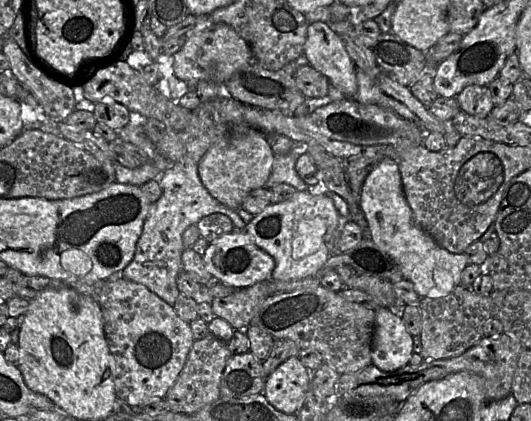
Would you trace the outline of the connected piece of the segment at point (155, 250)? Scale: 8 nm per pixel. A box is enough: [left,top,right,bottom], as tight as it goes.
[114,162,247,307]

